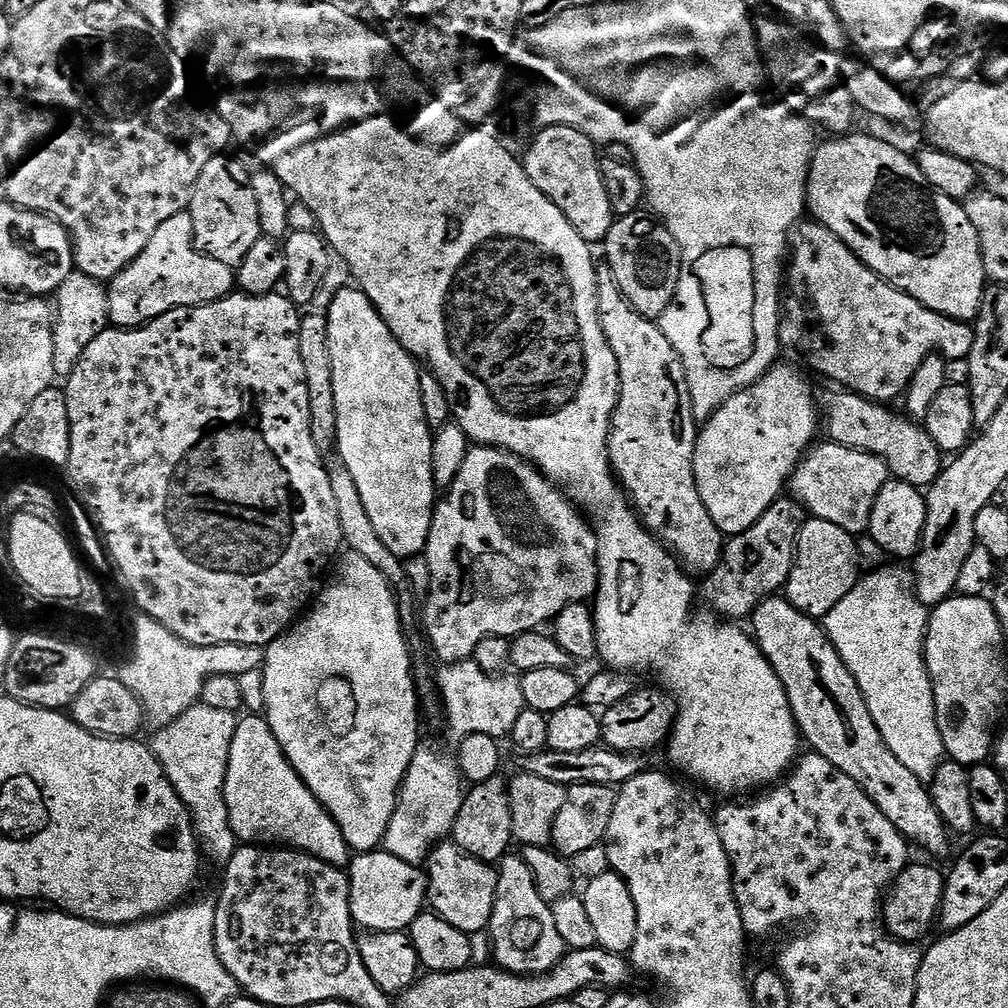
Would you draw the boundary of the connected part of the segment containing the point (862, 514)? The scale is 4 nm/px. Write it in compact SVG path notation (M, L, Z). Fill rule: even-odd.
M817 443L801 460L790 481L790 492L815 519L834 522L853 534L867 533L870 514L882 486L890 479L887 466L874 454L850 450L841 444Z

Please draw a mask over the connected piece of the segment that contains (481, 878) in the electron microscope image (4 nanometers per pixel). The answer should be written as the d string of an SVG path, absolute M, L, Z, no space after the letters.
M441 842L428 854L426 875L427 903L450 926L458 926L458 930L471 934L485 931L491 925L498 890L498 871L493 865L466 854L457 844Z

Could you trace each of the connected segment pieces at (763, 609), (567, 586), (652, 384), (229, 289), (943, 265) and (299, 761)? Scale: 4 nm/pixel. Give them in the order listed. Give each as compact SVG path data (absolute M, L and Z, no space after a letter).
M783 595L766 597L752 611L751 635L762 654L770 662L774 674L782 682L788 695L790 710L805 745L826 762L838 766L842 774L854 778L864 793L894 822L905 840L925 848L932 856L944 856L951 850L950 833L944 819L932 801L929 785L920 780L898 758L882 738L874 718L870 718L870 706L862 698L862 690L850 674L846 662L842 662L836 640L824 633L819 619L802 614Z
M449 422L446 427L435 432L432 437L432 477L437 489L449 488L445 496L443 493L442 499L437 503L432 513L428 544L423 550L423 555L430 566L430 586L426 593L428 601L425 604L423 601L422 604L422 631L431 651L432 648L436 651L441 665L460 664L463 660L471 660L474 646L478 646L478 642L482 642L482 638L487 636L515 638L524 632L543 629L545 625L556 619L559 612L566 610L566 606L591 601L595 597L600 577L600 567L596 565L595 531L582 515L581 509L577 508L557 485L553 484L551 480L547 480L536 465L520 456L515 456L513 452L507 452L501 448L476 446L471 449L473 452L468 456L468 448L470 449L468 435L455 422Z
M606 262L597 267L596 285L598 286L598 318L608 343L612 345L614 358L618 358L618 370L620 371L620 401L616 407L616 412L612 416L612 432L608 436L608 457L612 463L612 470L616 474L620 487L630 497L630 503L636 509L636 515L639 516L648 533L656 537L689 573L697 574L696 572L701 572L701 574L707 574L713 572L724 554L726 537L723 532L718 530L718 526L714 526L714 518L710 518L710 510L706 510L706 506L702 506L702 494L698 494L698 486L694 478L694 450L696 449L698 422L692 413L690 386L686 382L686 370L682 366L682 358L678 358L674 346L670 346L666 334L662 334L659 323L654 320L647 320L645 316L638 314L638 310L632 308L632 303L625 298L620 287L616 285L614 274Z
M187 212L158 226L150 246L107 285L109 318L117 328L138 328L175 308L193 308L232 295L236 274L222 262L205 256L196 246L194 222Z
M846 134L841 138L828 138L828 141L825 144L823 141L817 147L815 154L813 154L812 166L808 175L808 203L806 205L810 216L812 212L811 219L815 223L826 226L826 230L834 233L847 248L854 250L856 257L867 268L874 270L874 274L878 274L884 280L888 281L888 283L894 285L899 292L910 294L910 298L922 302L922 306L926 306L943 316L949 316L951 320L975 321L976 315L980 313L980 303L984 297L986 277L984 274L984 263L982 262L982 250L980 249L978 230L974 230L974 225L970 222L970 218L966 218L966 210L964 209L963 203L958 200L946 198L946 194L942 194L929 186L926 178L922 178L922 170L916 165L915 159L911 155L907 156L902 149L895 148L894 145L887 144L886 141L879 140L876 136L856 135Z
M345 551L335 561L326 583L319 589L306 615L297 620L288 631L283 632L273 644L269 644L266 651L267 656L262 667L265 684L263 715L274 738L278 738L278 746L282 746L290 766L294 766L302 782L306 782L314 798L318 798L318 802L330 814L330 818L334 818L338 830L342 830L342 838L346 838L349 849L356 854L377 851L383 845L384 835L390 826L390 818L394 818L396 799L400 796L400 787L404 785L404 776L408 772L417 748L422 744L420 740L422 713L416 699L416 683L412 681L414 658L408 653L408 642L404 638L404 628L400 624L400 605L396 602L396 593L372 563L366 562L361 554Z

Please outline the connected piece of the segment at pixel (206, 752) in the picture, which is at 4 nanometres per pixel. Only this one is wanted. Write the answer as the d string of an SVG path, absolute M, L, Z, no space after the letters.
M197 702L180 717L159 729L155 733L156 737L150 740L152 753L158 758L166 778L192 816L203 851L207 855L209 852L219 862L227 862L238 847L224 797L226 770L230 762L230 742L234 742L237 723L237 713L214 710Z

